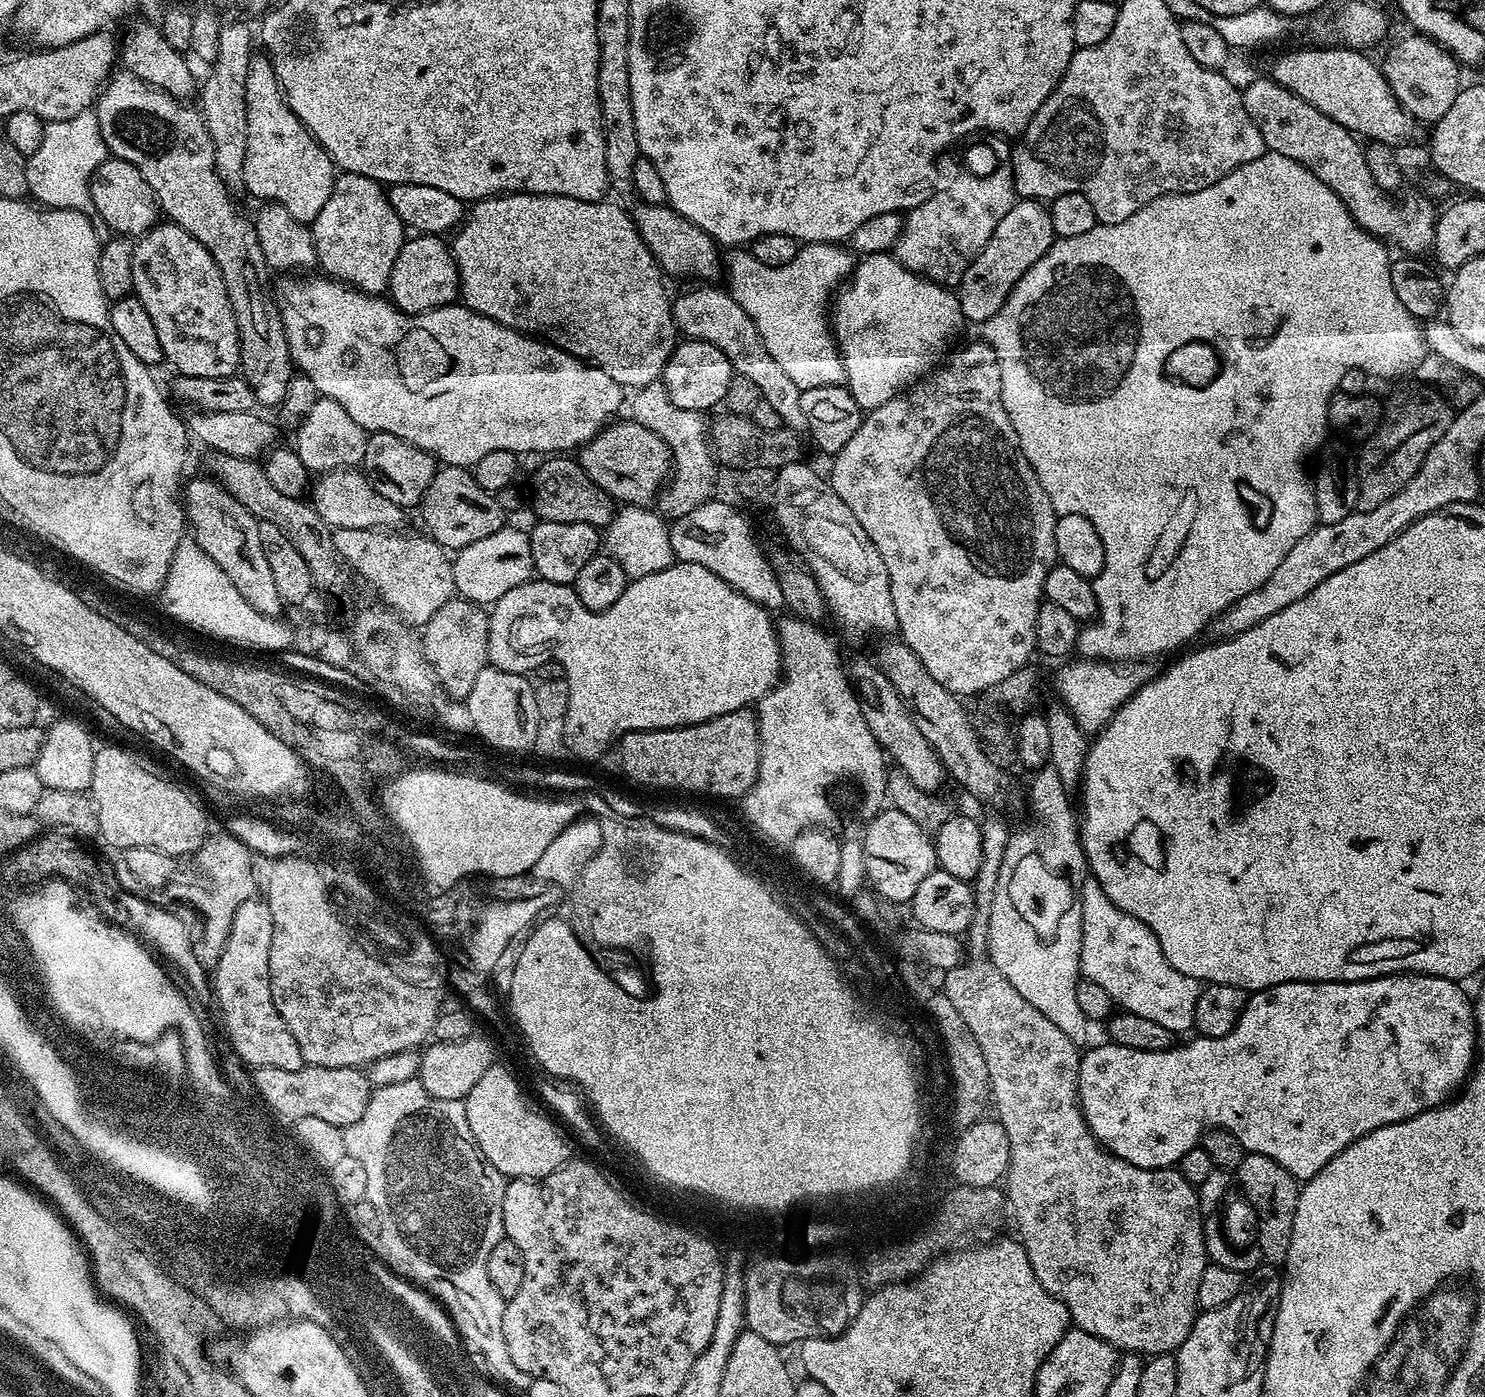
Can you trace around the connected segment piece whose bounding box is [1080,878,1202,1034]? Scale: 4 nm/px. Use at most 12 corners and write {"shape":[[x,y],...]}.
{"shape":[[1085,879],[1083,979],[1180,1034],[1201,981]]}

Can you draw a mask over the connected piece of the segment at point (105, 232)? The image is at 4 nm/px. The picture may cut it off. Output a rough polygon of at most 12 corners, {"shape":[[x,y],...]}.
{"shape":[[95,111],[45,123],[27,157],[28,196],[96,215],[92,175],[109,156]]}

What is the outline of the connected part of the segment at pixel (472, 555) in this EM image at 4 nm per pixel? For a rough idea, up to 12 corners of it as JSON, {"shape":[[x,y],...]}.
{"shape":[[529,533],[459,549],[457,593],[481,606],[533,579]]}

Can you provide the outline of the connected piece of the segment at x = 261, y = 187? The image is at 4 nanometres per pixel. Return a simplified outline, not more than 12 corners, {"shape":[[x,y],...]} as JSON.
{"shape":[[267,55],[246,74],[244,188],[311,225],[338,169]]}

